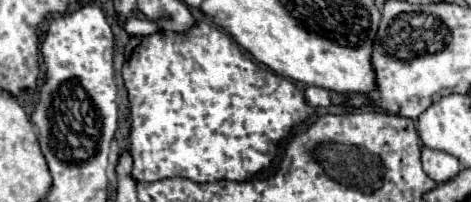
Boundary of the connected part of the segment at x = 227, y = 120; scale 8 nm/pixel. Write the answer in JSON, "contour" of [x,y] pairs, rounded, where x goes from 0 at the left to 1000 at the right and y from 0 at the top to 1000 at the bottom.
{"contour":[[[433,99],[416,109],[399,168],[331,158],[276,188],[259,376],[276,505],[272,733],[285,782],[280,871],[306,901],[369,871],[412,901],[514,901],[565,842],[582,802],[594,703],[611,683],[611,644],[620,653],[654,564],[667,564],[667,535],[645,505],[641,446],[624,406],[539,317],[484,168]]]}

